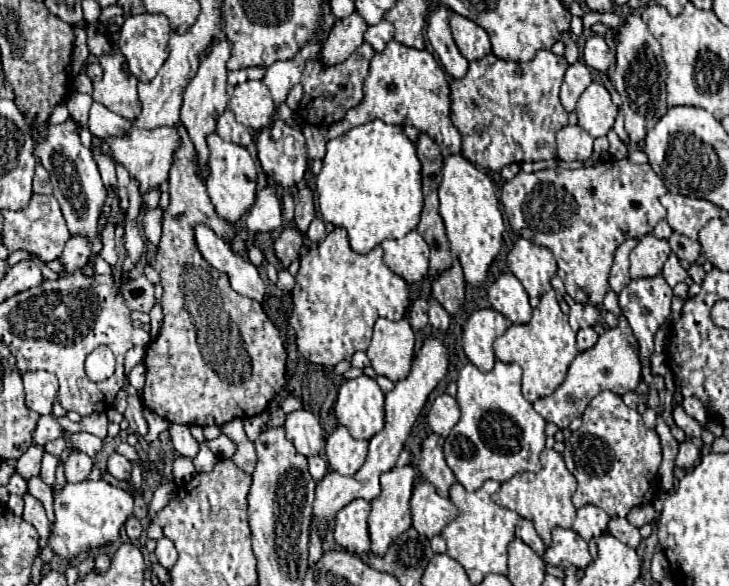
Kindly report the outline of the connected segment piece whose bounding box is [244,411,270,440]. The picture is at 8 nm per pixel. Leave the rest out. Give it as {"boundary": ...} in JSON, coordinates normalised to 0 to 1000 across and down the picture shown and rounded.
{"boundary":[[[362,701],[354,710],[348,710],[348,713],[337,713],[335,717],[335,734],[337,734],[337,744],[343,747],[343,751],[351,751],[354,747],[354,741],[357,741],[357,734],[359,729],[366,724],[366,717],[370,713],[370,705],[368,701]]]}

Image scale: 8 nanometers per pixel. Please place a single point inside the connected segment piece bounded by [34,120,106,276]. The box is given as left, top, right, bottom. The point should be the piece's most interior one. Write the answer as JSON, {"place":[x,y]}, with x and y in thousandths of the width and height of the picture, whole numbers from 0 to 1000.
{"place":[106,316]}

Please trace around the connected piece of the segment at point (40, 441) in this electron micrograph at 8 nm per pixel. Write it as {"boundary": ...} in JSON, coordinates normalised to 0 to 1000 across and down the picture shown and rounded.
{"boundary":[[[55,710],[49,730],[47,730],[47,744],[44,744],[44,758],[49,761],[60,761],[69,751],[85,747],[88,734],[82,730],[82,724],[77,720],[77,713],[71,710]]]}

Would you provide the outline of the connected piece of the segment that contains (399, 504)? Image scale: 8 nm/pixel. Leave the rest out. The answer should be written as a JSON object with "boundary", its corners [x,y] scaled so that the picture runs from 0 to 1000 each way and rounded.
{"boundary":[[[562,792],[540,795],[535,805],[527,805],[521,812],[524,843],[510,853],[510,874],[505,881],[505,901],[508,901],[508,922],[510,922],[508,942],[527,949],[532,932],[538,928],[538,922],[546,918],[551,908],[557,908],[565,898],[562,846],[565,846],[565,833],[568,833],[568,816],[571,816],[571,802]]]}

